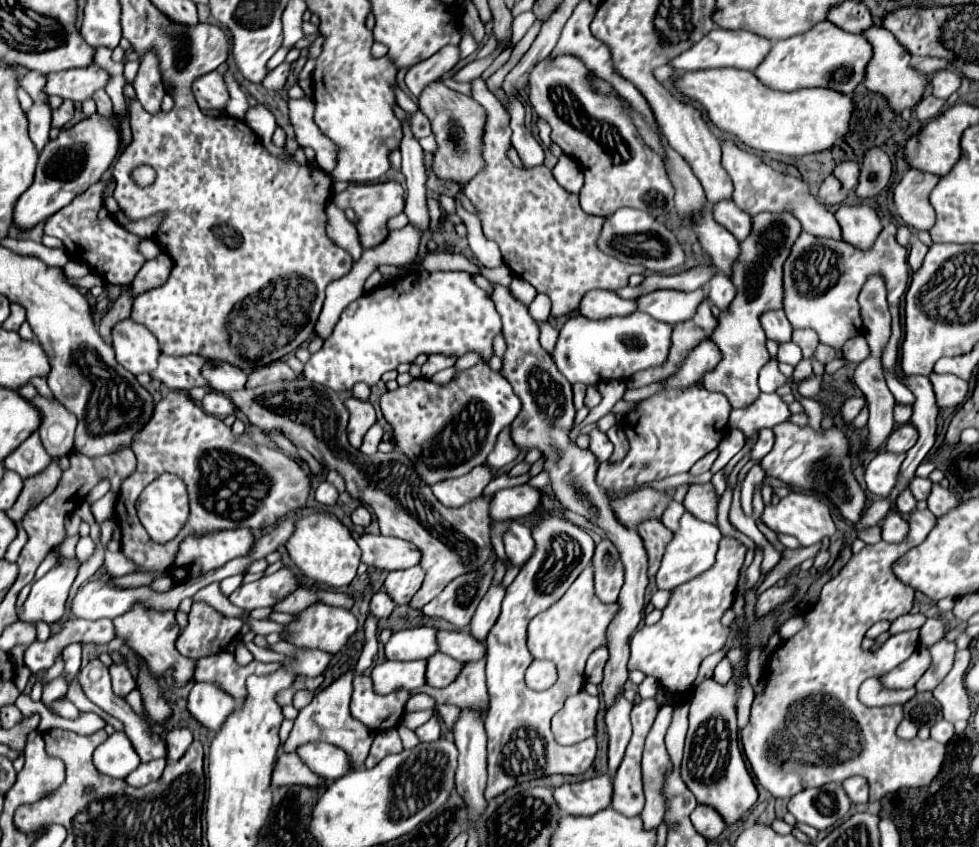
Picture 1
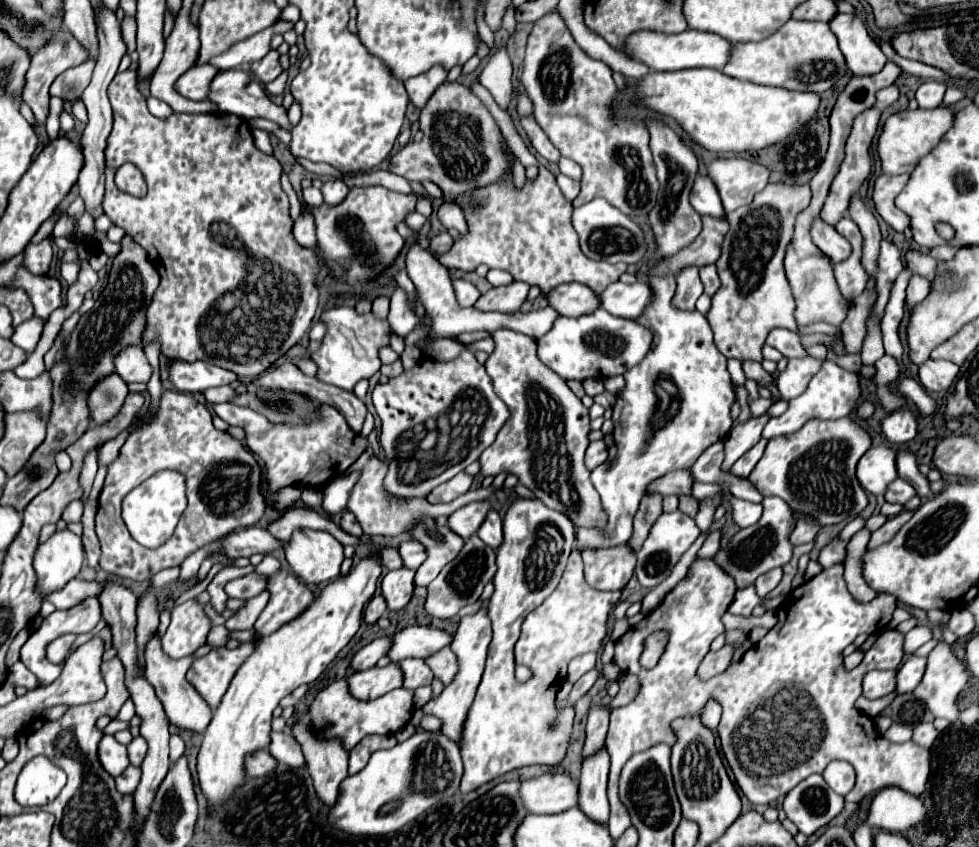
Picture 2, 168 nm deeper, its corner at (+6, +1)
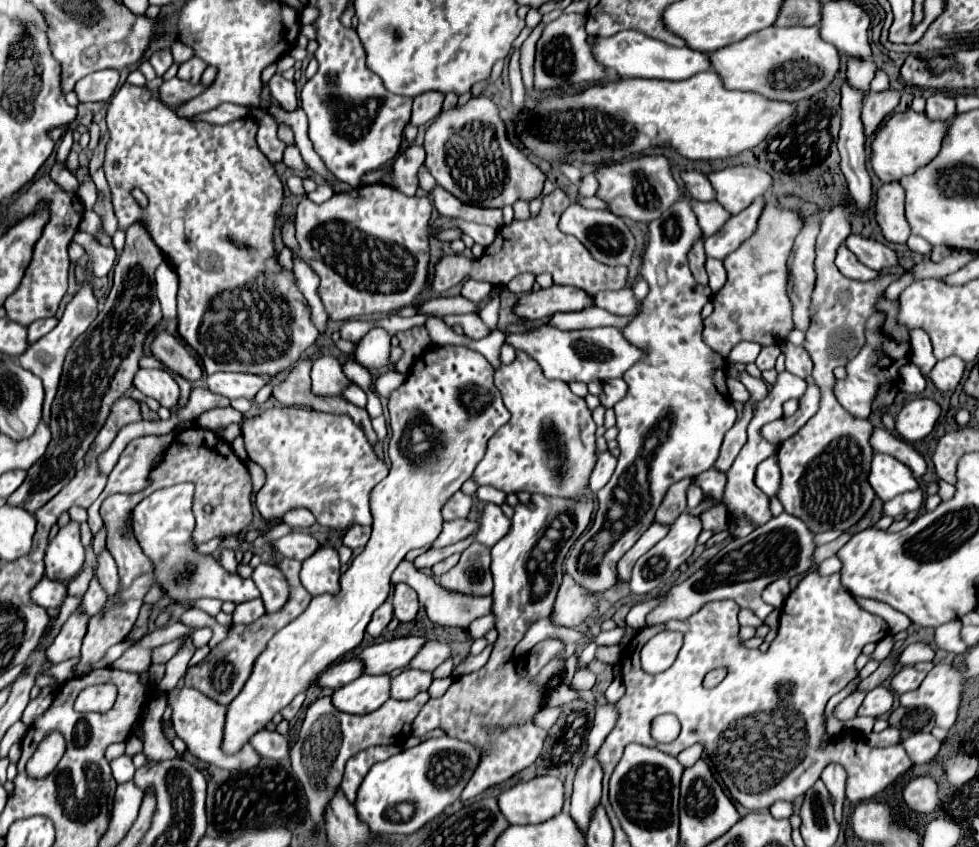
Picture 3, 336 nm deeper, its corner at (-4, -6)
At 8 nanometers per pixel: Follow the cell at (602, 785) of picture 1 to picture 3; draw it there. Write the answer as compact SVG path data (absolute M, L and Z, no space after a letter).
M536 776L498 796L498 808L508 824L538 824L562 810L562 782L554 776Z

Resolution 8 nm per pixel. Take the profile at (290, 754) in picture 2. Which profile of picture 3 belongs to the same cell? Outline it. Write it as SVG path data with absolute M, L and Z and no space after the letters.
M260 730L254 736L250 736L250 746L262 756L262 758L272 758L272 760L282 760L288 758L290 748L288 748L288 740L278 734L278 732L270 732L270 730Z

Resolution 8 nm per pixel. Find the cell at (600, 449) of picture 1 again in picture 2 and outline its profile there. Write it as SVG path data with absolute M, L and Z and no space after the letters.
M604 439L592 441L586 449L586 467L592 471L594 467L602 465L606 461L606 457L608 457L608 447L606 447Z

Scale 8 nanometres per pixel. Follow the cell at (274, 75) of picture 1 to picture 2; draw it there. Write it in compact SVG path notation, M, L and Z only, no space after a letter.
M282 71L274 81L266 83L266 85L264 85L264 89L266 89L270 95L282 95L284 85L286 85L286 79L288 79L288 73L286 73L286 71Z

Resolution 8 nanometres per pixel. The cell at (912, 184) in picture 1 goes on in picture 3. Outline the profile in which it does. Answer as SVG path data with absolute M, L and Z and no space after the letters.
M898 182L884 184L876 192L876 222L888 242L906 242L910 224L904 218L904 192Z

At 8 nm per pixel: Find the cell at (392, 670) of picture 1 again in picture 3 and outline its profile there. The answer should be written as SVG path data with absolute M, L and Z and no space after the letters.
M362 674L358 680L338 688L332 694L332 704L340 712L364 714L378 710L390 698L390 676Z

